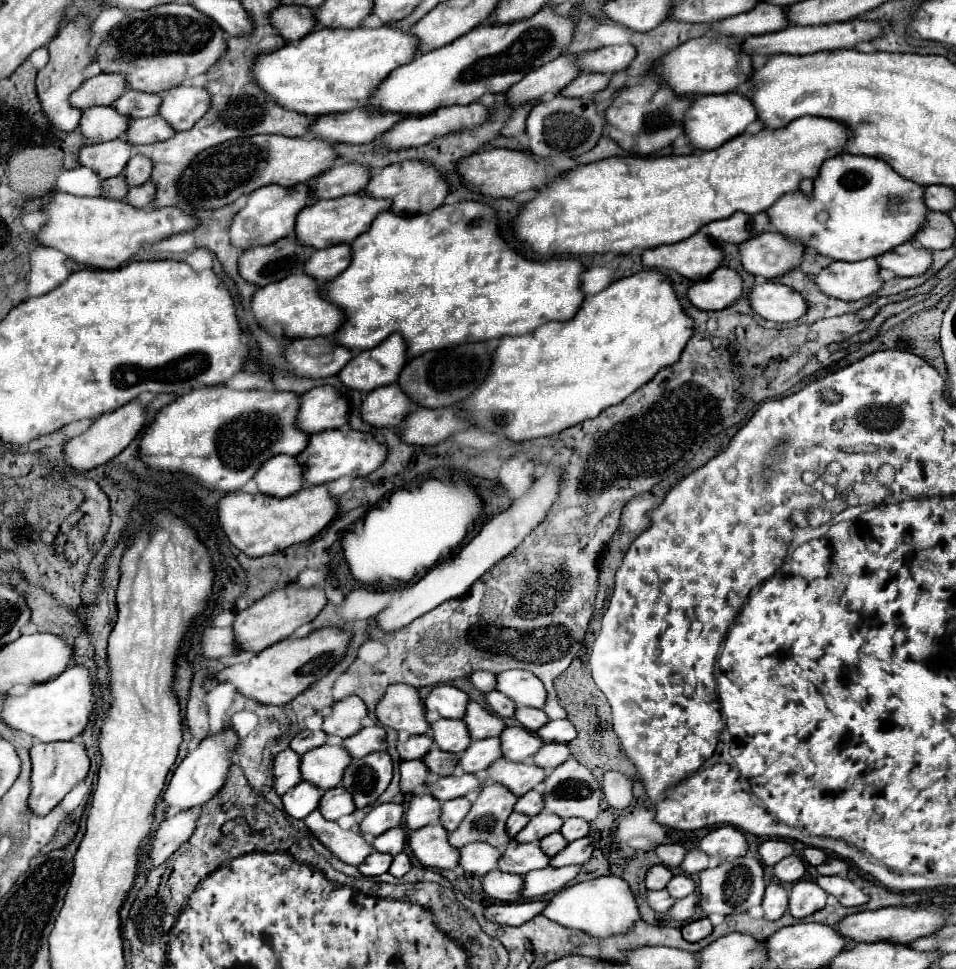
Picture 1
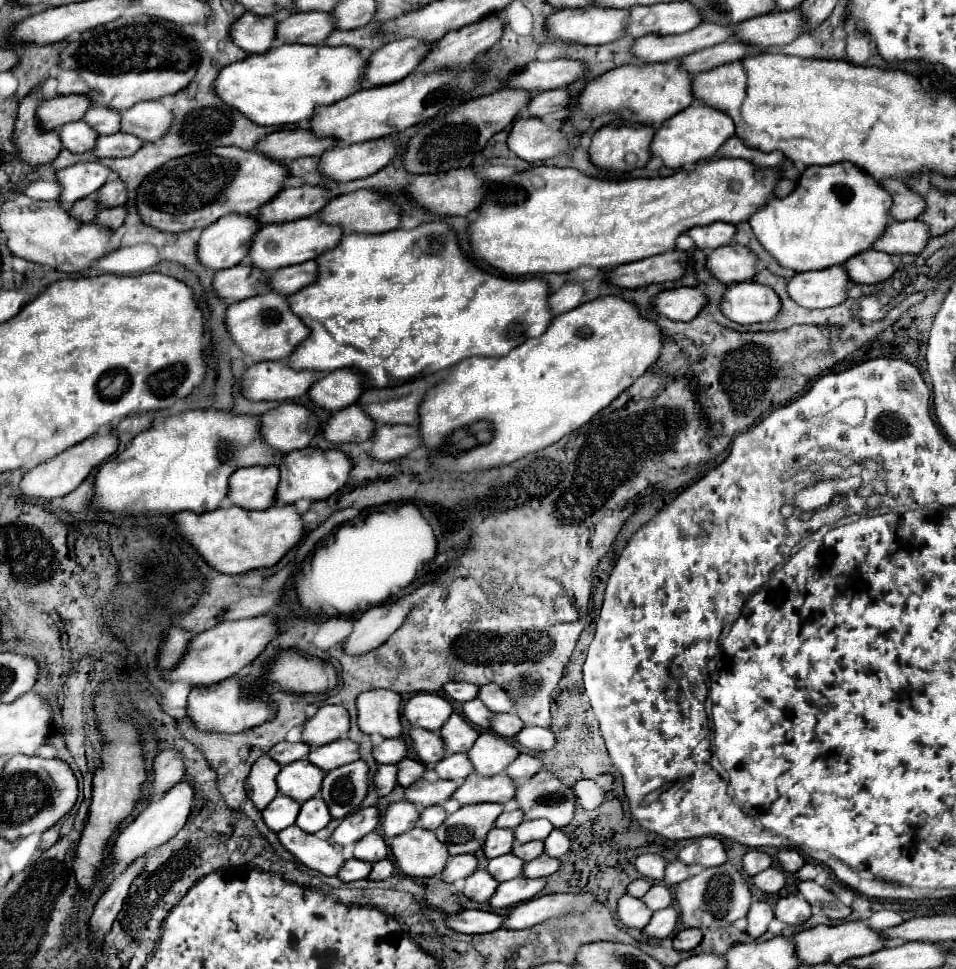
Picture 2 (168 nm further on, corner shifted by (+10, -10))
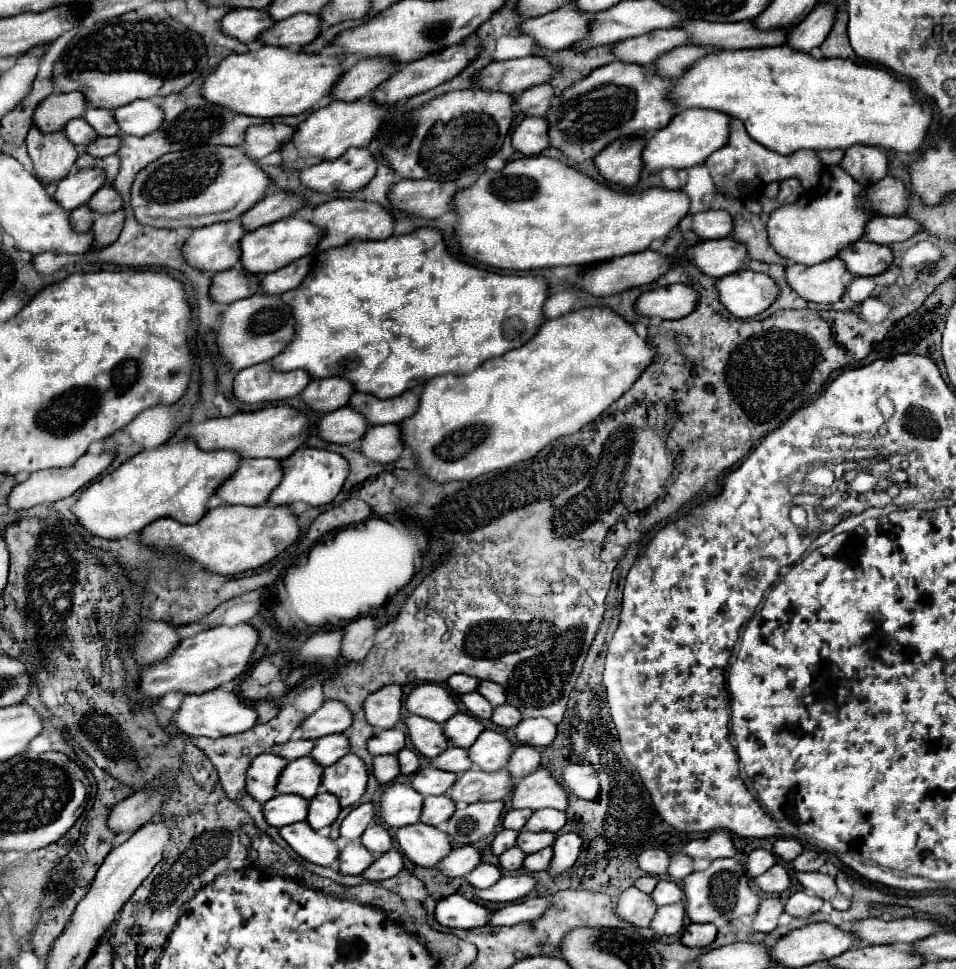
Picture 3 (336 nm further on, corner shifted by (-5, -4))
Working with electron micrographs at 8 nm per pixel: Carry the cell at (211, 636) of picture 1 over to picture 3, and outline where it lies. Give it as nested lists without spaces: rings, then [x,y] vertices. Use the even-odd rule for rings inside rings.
[[[143,620],[131,652],[139,664],[151,666],[155,662],[163,662],[175,650],[175,646],[179,646],[179,642],[181,636],[177,634],[175,626],[167,622]]]

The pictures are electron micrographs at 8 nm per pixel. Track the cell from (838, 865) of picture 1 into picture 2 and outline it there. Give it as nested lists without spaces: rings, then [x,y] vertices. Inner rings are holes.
[[[806,862],[794,876],[798,880],[814,880],[818,874],[822,872],[822,866],[820,864],[814,864],[814,862]]]

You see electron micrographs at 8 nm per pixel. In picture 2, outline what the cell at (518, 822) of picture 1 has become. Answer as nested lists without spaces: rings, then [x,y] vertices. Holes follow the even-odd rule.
[[[492,828],[486,836],[486,842],[484,842],[484,856],[490,860],[490,858],[496,858],[496,856],[502,856],[502,854],[508,854],[514,846],[514,834],[512,830],[502,830],[502,828]]]

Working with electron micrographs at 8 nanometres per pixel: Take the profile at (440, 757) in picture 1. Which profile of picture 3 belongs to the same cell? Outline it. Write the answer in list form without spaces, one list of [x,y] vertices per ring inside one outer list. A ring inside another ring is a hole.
[[[403,748],[397,754],[397,758],[399,758],[399,764],[401,764],[401,774],[411,776],[411,774],[415,774],[415,770],[419,770],[419,756],[413,750]]]

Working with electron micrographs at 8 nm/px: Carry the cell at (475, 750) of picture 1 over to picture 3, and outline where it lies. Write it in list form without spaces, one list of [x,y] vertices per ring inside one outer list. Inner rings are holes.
[[[449,746],[443,754],[433,758],[431,764],[439,770],[447,770],[447,772],[453,772],[453,774],[463,774],[465,770],[473,768],[471,758],[467,756],[467,750],[465,748],[455,748],[455,746]]]

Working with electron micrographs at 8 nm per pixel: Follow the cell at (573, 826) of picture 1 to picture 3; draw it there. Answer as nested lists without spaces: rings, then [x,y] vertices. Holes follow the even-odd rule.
[[[567,832],[567,834],[559,834],[555,844],[553,844],[553,862],[549,866],[551,874],[561,874],[567,868],[571,868],[579,856],[581,850],[581,838],[575,832]]]

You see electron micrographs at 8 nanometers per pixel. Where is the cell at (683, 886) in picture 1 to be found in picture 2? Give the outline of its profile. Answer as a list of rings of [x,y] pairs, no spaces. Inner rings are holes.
[[[654,884],[646,894],[644,894],[644,904],[656,912],[656,910],[662,910],[662,906],[670,906],[672,904],[672,894],[670,894],[670,888],[666,888],[664,884]]]

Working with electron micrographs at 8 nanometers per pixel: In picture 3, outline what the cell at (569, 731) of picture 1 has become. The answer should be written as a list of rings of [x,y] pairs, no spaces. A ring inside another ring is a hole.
[[[527,718],[515,726],[515,736],[521,744],[549,746],[557,736],[557,726],[551,724],[551,720]]]

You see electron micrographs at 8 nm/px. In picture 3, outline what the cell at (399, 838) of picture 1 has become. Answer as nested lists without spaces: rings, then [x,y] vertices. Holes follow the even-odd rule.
[[[379,824],[369,826],[369,828],[363,832],[361,842],[363,842],[363,846],[365,846],[369,852],[373,852],[373,854],[377,854],[377,856],[381,856],[381,854],[385,854],[385,852],[389,852],[389,850],[393,848],[393,838],[391,838],[389,830],[383,828],[383,826],[379,826]]]

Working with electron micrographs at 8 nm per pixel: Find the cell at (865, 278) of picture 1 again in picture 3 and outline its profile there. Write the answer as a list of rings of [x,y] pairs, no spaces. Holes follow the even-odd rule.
[[[837,256],[815,266],[789,264],[785,272],[789,286],[809,302],[833,304],[845,294],[843,276],[847,274],[847,266]]]

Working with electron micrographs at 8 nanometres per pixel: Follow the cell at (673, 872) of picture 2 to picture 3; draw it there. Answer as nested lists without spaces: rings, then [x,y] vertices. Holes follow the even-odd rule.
[[[675,854],[671,856],[671,864],[669,864],[669,876],[673,880],[683,880],[683,876],[689,876],[693,872],[693,858],[685,856],[685,854]]]

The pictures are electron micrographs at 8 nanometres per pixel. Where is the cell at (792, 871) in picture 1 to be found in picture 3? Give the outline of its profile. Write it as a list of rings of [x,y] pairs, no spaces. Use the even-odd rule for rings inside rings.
[[[775,864],[775,866],[771,866],[765,874],[757,876],[757,878],[755,878],[755,884],[757,884],[763,892],[779,894],[779,892],[785,892],[785,890],[789,888],[791,880],[789,880],[787,870],[785,870],[781,864]]]

